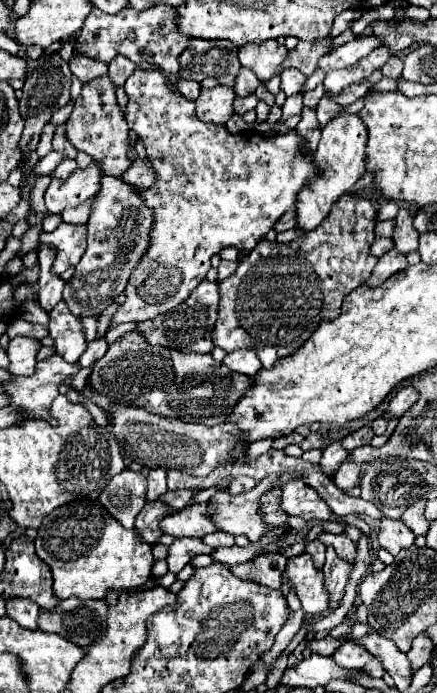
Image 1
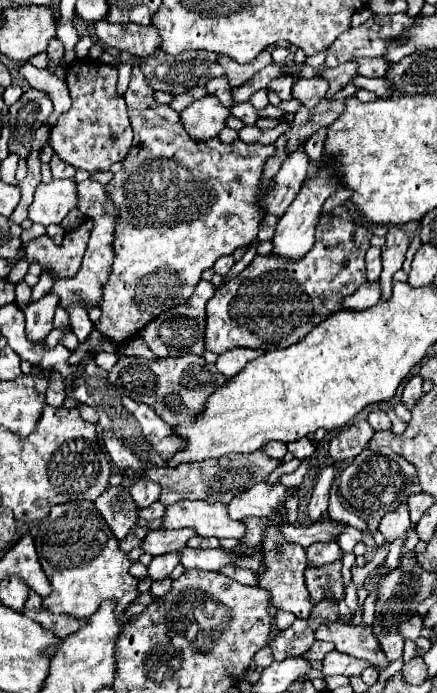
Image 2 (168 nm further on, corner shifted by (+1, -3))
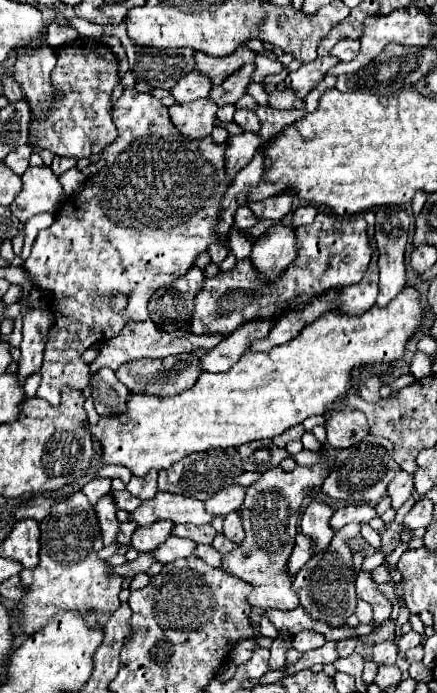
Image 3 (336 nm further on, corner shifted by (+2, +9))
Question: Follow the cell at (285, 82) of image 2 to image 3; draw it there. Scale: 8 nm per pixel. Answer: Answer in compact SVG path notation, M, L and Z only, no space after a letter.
M257 54L257 60L255 60L255 72L253 72L251 80L253 80L253 82L263 82L267 76L279 74L281 70L283 70L283 64L281 64L281 62L275 62L275 60L269 60L267 56Z

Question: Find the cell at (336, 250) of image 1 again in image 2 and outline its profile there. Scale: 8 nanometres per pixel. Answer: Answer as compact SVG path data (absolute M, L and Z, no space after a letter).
M338 206L330 214L320 216L316 226L316 244L296 264L288 264L288 260L276 260L276 256L256 256L250 266L246 266L234 280L216 288L214 296L206 304L206 334L204 348L214 354L224 354L230 348L256 348L256 350L280 350L300 342L312 326L318 326L332 312L340 308L340 300L348 294L356 292L366 282L366 266L364 254L370 248L372 230L368 226L356 224L346 208Z

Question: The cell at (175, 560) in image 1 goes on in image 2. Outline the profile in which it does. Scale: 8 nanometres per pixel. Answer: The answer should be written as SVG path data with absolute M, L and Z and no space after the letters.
M172 552L168 556L158 556L158 558L152 558L152 562L148 564L148 578L150 580L162 580L166 578L174 566L178 564L180 560L180 552Z

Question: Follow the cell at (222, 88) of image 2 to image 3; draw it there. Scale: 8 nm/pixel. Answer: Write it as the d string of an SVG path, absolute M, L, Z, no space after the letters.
M189 72L185 76L181 76L181 80L173 86L173 96L177 102L191 102L197 98L207 98L211 92L213 84L211 80L207 80L207 76L199 74L199 72Z

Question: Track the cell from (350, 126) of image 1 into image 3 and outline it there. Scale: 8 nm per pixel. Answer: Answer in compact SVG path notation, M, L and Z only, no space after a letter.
M273 224L253 244L251 262L261 272L263 280L275 280L297 258L297 234L291 224Z

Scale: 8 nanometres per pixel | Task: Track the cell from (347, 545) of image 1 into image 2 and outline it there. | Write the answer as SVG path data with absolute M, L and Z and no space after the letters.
M312 544L306 548L306 562L314 568L330 564L338 558L342 558L342 550L338 544Z

